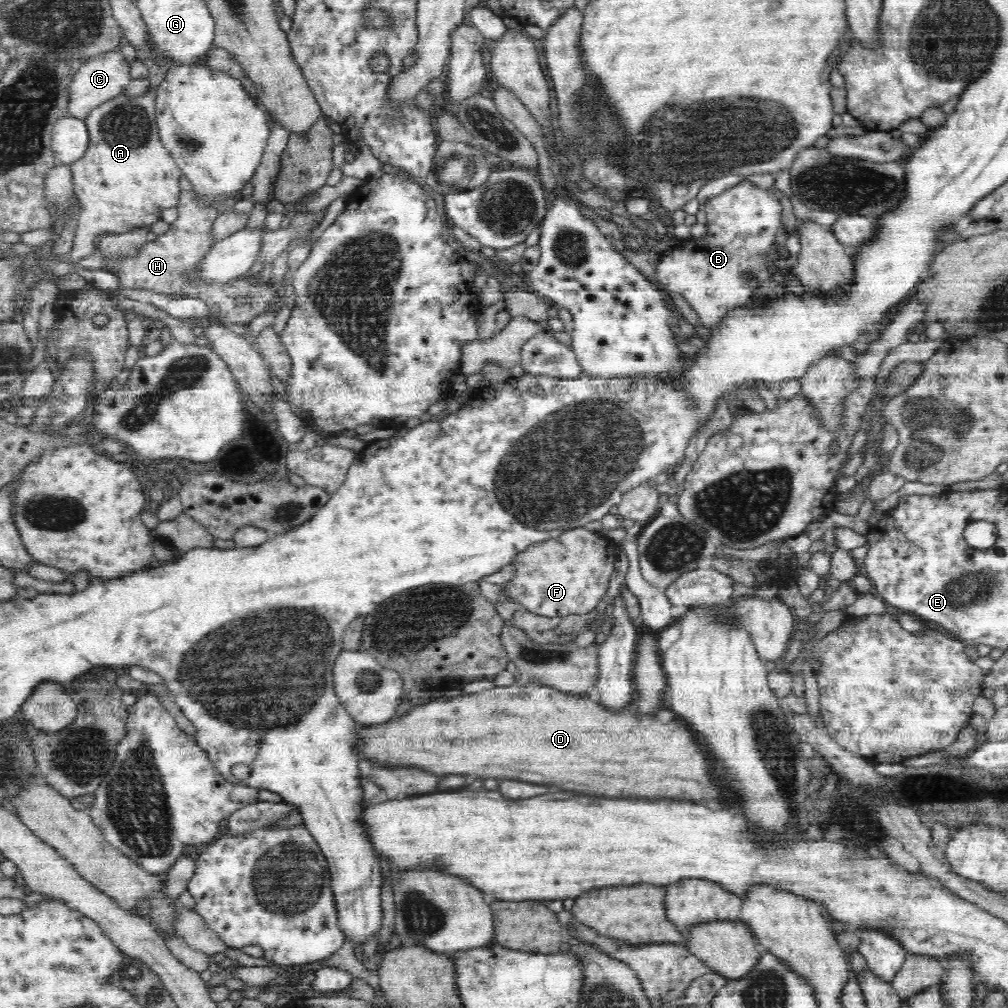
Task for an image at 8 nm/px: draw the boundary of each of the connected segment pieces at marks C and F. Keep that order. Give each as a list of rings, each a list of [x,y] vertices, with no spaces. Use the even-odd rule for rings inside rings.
[[[119,50],[98,54],[86,61],[73,76],[69,86],[69,115],[84,121],[93,108],[123,93],[131,80],[129,70],[130,64],[126,62]]]
[[[584,527],[567,531],[558,538],[530,543],[512,558],[518,572],[506,590],[526,611],[543,617],[590,612],[600,604],[608,590],[610,576],[616,570],[614,564],[617,564],[618,551],[613,542]]]

